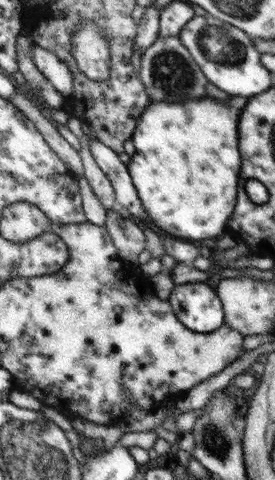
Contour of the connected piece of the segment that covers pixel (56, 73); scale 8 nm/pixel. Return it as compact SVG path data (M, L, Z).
M35 44L33 48L34 64L48 81L64 97L73 91L73 76L66 64L52 52Z

